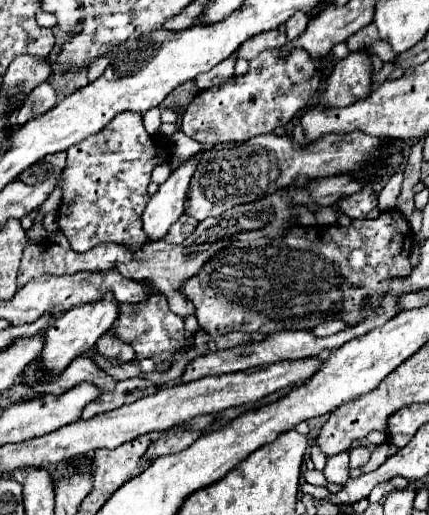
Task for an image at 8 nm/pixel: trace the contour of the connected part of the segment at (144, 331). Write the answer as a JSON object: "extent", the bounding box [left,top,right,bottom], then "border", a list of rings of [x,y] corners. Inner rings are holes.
{"extent":[113,293,185,363],"border":[[[159,293],[151,295],[149,299],[137,303],[137,305],[125,305],[121,303],[121,313],[113,325],[113,331],[117,333],[117,337],[129,345],[133,345],[137,359],[141,361],[145,357],[153,359],[155,363],[161,363],[165,359],[171,359],[175,353],[179,353],[185,347],[185,327],[183,327],[183,319],[177,317],[169,305],[167,299]]]}

